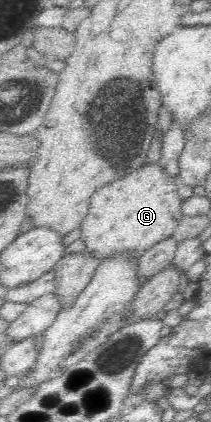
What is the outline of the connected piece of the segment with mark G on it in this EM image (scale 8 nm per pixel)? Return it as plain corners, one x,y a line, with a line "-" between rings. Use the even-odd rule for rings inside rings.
159,162
146,164
136,172
130,172
122,180
116,180
100,188
92,196
90,212
82,224
82,240
86,250
104,260
116,252
128,252
132,258
140,258
152,244
173,236
183,218
178,185
161,168

